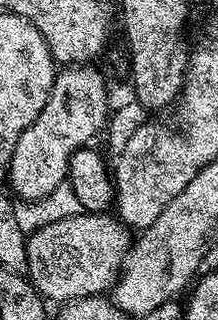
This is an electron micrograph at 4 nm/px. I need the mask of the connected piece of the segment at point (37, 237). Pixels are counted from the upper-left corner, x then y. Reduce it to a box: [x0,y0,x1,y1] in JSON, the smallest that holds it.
[24,211,130,303]

